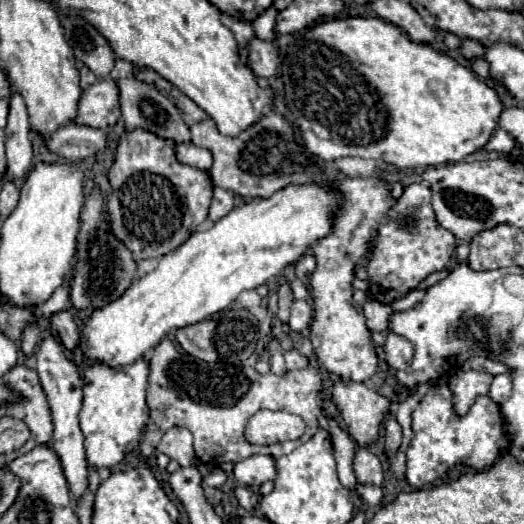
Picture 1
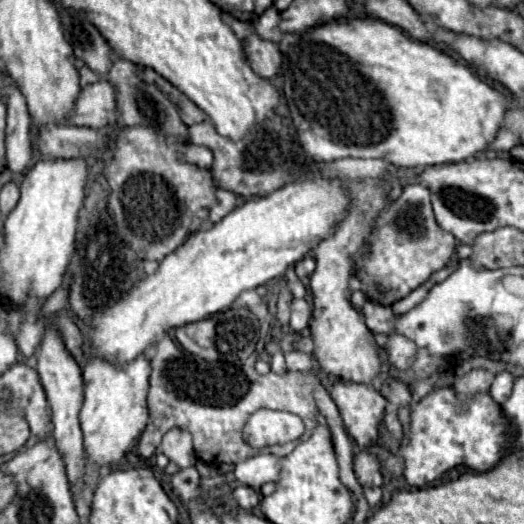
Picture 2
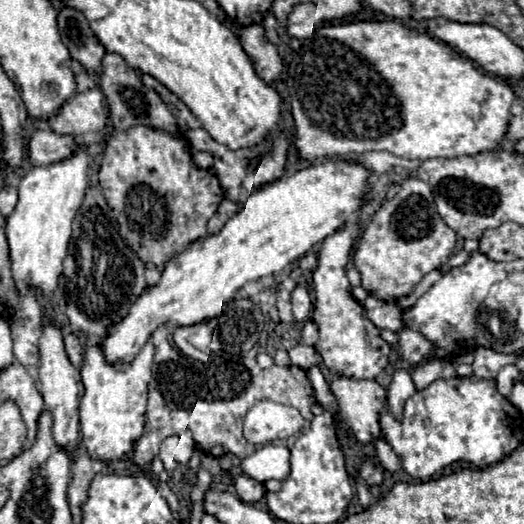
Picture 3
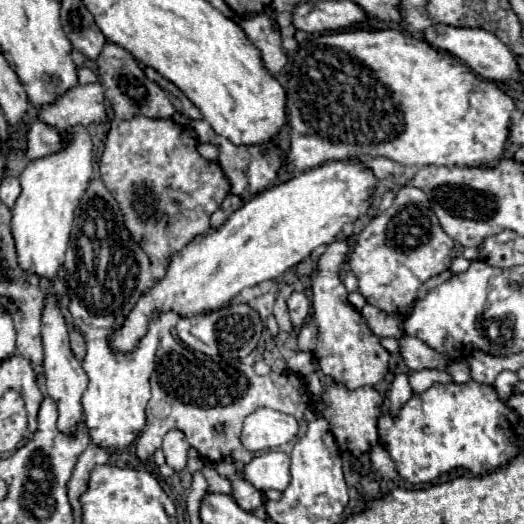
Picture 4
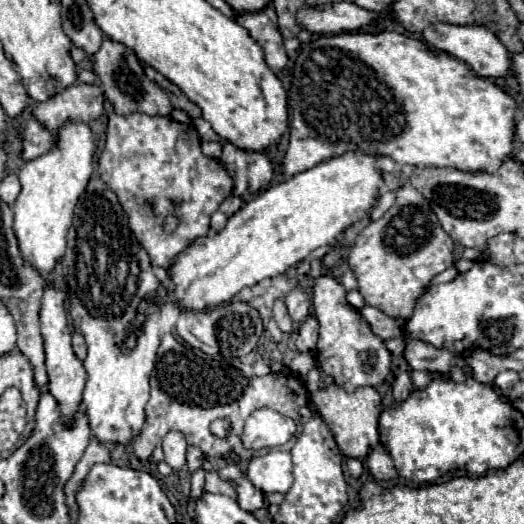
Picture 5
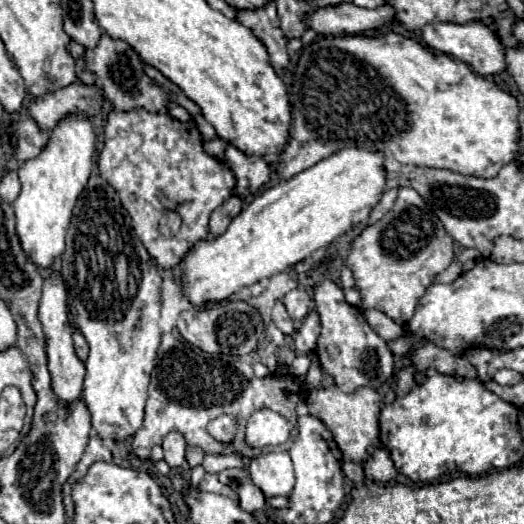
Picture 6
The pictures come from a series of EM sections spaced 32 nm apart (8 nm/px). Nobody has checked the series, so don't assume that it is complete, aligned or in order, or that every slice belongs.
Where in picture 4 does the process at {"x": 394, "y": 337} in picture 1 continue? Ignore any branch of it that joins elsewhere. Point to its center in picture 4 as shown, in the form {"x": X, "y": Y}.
{"x": 417, "y": 355}

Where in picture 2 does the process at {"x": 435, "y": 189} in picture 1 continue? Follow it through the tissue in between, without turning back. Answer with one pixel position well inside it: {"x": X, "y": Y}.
{"x": 491, "y": 193}

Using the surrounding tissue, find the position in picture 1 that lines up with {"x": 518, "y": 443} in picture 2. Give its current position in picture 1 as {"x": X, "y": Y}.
{"x": 518, "y": 443}

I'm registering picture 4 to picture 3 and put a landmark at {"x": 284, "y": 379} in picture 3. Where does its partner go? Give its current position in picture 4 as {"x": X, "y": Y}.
{"x": 282, "y": 386}

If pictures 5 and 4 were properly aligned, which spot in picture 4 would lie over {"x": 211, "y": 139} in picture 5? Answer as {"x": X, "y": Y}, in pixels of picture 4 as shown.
{"x": 211, "y": 139}

